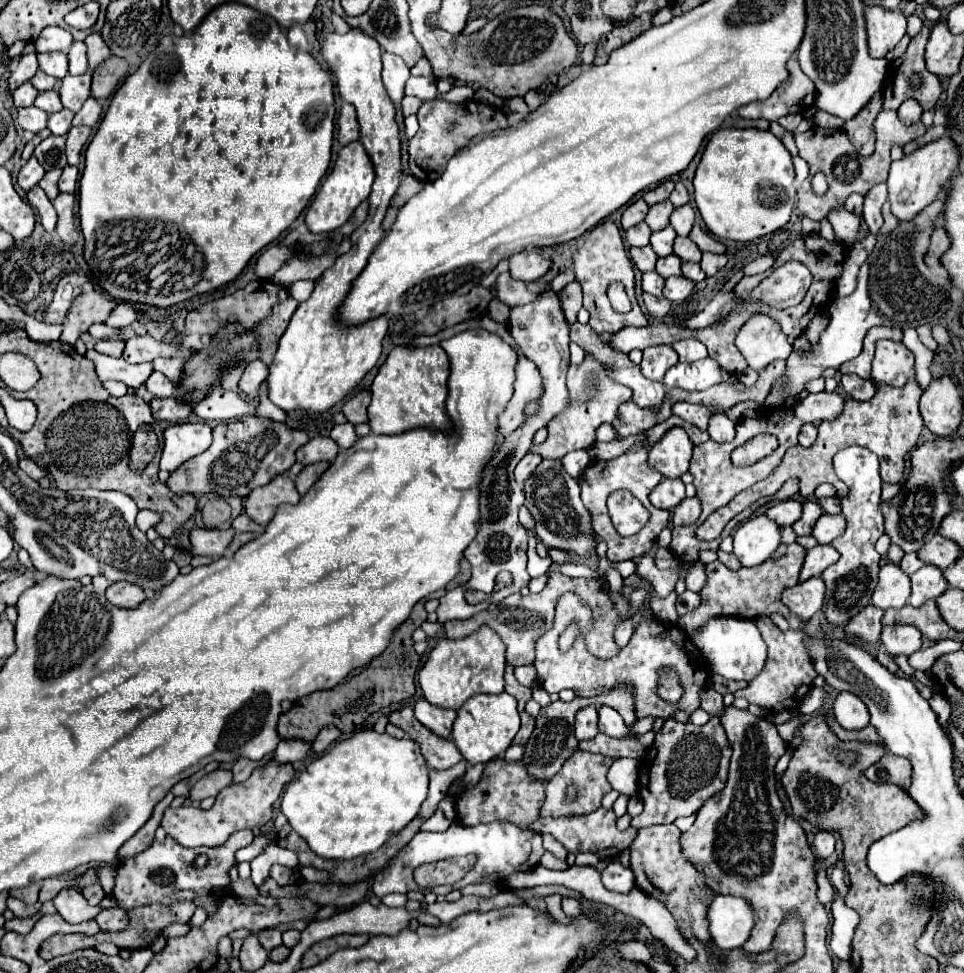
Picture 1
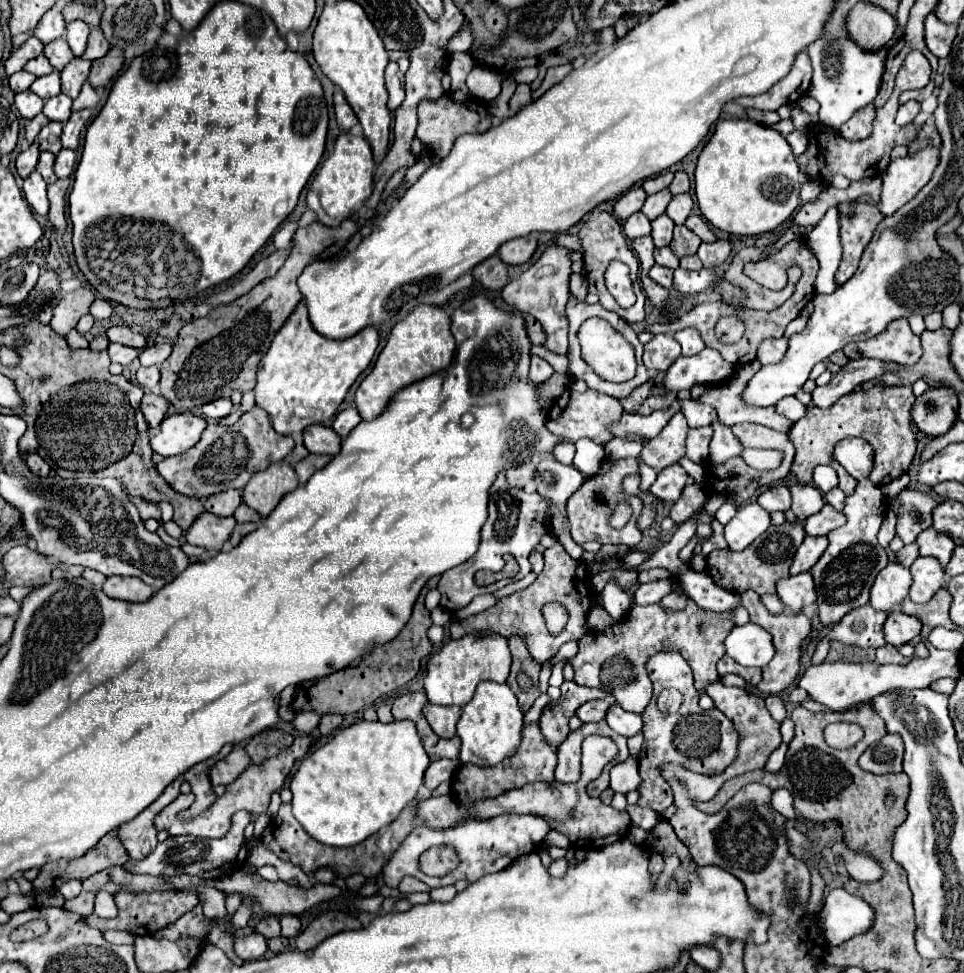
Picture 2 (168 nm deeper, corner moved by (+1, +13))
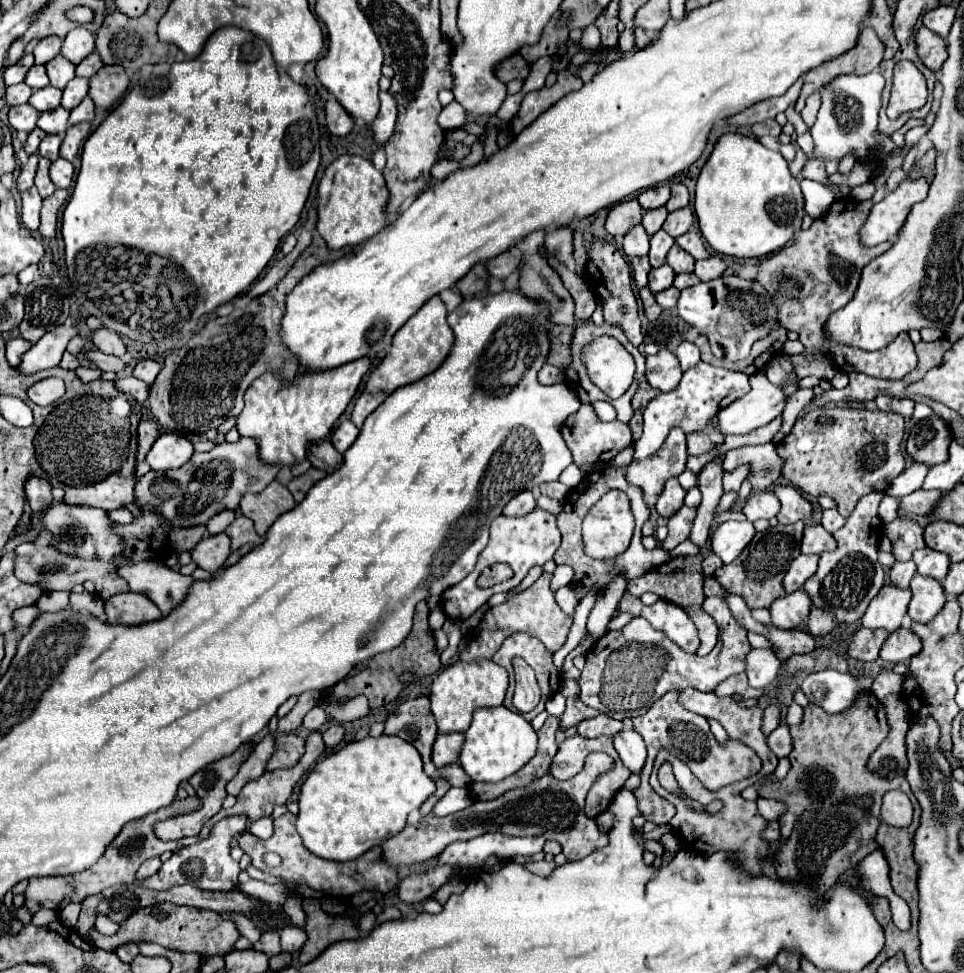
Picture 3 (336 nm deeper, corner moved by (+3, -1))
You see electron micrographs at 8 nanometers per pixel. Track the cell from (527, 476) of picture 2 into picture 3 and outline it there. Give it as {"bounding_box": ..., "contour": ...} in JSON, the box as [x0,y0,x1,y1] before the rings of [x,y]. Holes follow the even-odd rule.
{"bounding_box":[503,490,537,516],"contour":[[[525,490],[525,492],[517,494],[515,498],[511,498],[507,502],[507,506],[503,508],[503,514],[505,516],[523,516],[523,514],[531,512],[535,506],[537,506],[537,502],[535,502],[533,492],[531,490]]]}

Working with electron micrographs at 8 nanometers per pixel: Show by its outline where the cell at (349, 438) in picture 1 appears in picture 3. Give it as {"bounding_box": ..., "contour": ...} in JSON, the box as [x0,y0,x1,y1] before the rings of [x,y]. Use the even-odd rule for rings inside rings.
{"bounding_box":[331,422,359,454],"contour":[[[341,422],[339,426],[337,426],[337,430],[333,432],[333,436],[331,436],[331,444],[343,454],[353,442],[355,442],[355,438],[359,436],[359,428],[353,424],[353,422]]]}

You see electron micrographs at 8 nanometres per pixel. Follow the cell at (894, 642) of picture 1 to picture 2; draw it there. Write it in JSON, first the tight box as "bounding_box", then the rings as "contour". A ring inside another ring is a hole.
{"bounding_box":[885,608,921,646],"contour":[[[899,608],[891,610],[885,620],[885,640],[891,646],[903,646],[921,632],[921,622],[915,616],[903,614]]]}

